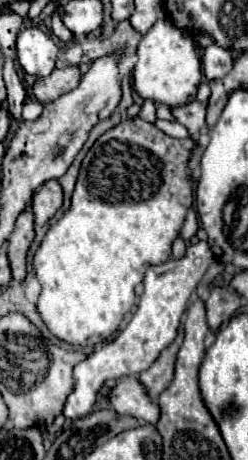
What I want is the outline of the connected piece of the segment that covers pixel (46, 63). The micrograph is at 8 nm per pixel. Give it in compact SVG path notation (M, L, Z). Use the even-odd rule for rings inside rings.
M23 29L17 37L17 59L27 75L47 77L55 69L59 45L41 29Z

